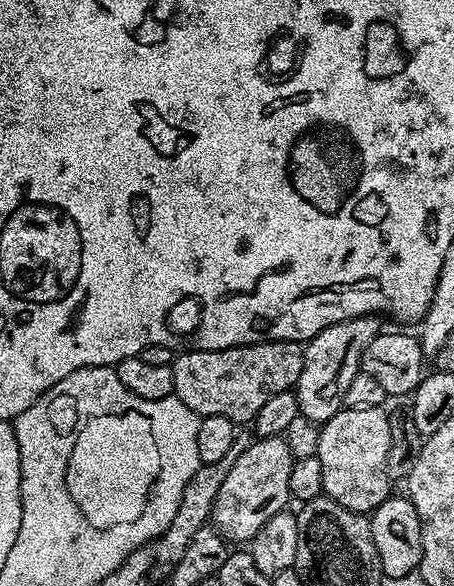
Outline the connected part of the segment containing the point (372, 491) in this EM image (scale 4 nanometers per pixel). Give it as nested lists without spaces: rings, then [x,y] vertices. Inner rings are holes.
[[[382,407],[343,408],[331,420],[320,423],[317,459],[323,468],[324,497],[366,516],[391,496],[387,452],[391,448],[389,414]]]

